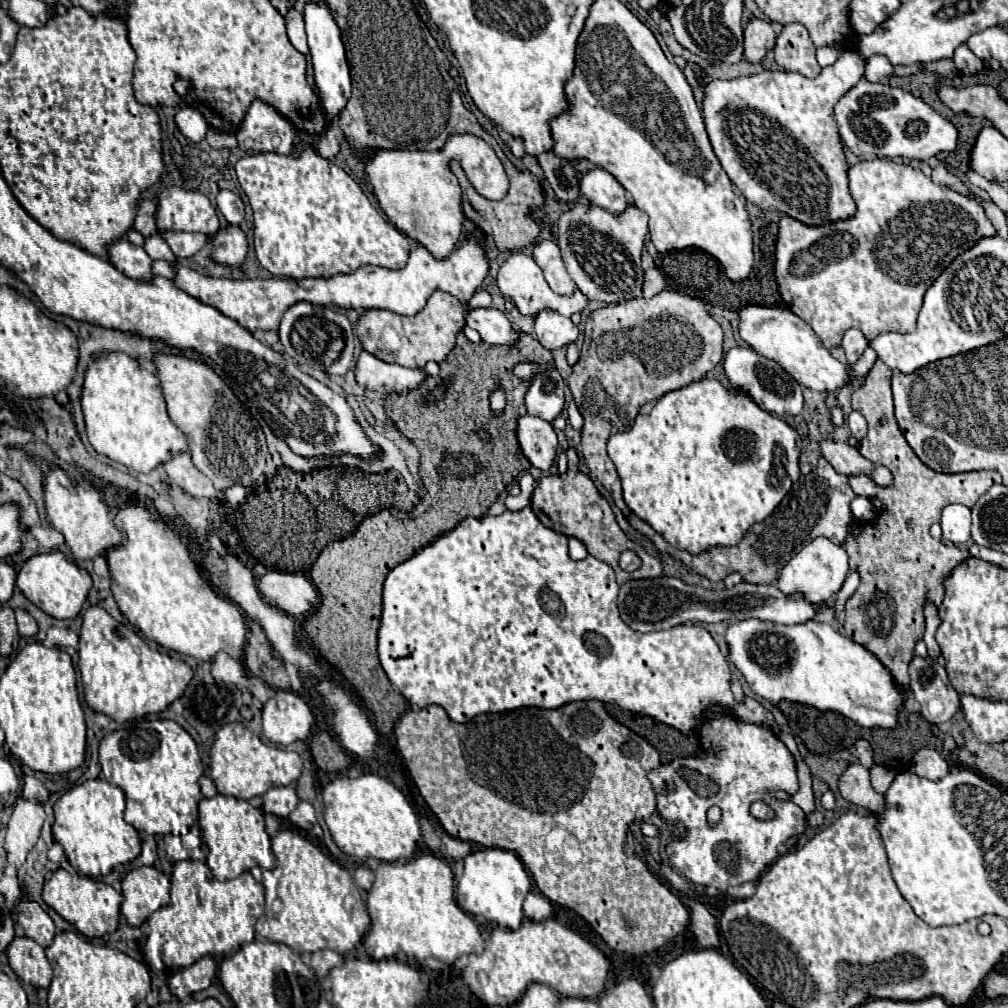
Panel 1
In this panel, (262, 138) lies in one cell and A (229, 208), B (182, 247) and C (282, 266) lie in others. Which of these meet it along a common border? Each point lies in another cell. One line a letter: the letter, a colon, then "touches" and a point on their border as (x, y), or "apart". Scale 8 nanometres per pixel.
A: apart
B: apart
C: touches (280, 152)

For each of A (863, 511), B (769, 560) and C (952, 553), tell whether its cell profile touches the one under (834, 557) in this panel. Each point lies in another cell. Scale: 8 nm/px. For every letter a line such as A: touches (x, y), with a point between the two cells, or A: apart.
A: apart
B: touches (803, 548)
C: touches (847, 556)

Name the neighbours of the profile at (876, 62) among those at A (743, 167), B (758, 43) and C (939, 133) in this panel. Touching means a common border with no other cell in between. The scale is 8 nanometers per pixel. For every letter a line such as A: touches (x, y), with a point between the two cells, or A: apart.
A: touches (864, 67)
B: apart
C: touches (874, 82)

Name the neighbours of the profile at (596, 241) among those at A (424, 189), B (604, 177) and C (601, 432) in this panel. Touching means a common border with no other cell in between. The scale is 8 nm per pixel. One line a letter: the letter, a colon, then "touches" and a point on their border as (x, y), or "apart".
A: apart
B: touches (611, 212)
C: touches (624, 300)

